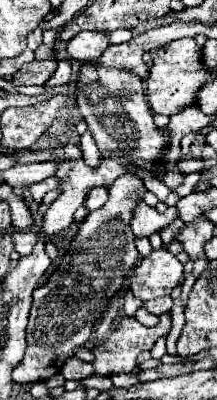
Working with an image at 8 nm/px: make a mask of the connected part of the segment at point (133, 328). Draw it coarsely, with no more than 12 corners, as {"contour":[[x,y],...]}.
{"contour":[[123,315],[111,337],[91,349],[99,375],[129,373],[139,353],[171,331],[171,315],[155,327]]}

